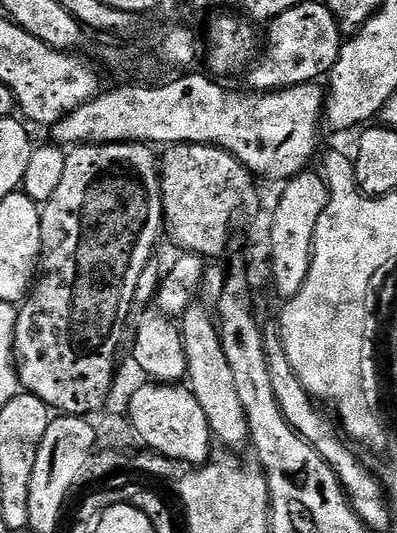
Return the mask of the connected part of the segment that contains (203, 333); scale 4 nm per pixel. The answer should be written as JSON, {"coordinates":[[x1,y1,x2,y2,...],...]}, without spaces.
{"coordinates":[[193,304,181,319,183,343,185,344,185,360,187,361,186,381,189,389,201,404,201,412,205,412,205,420,209,420,214,439,224,442,224,447,239,448,247,446,251,433,245,416,245,408,241,408,241,400,237,393,233,372,229,369,229,359,225,356,225,348,219,339,219,328,214,317,207,315,207,310,200,304]]}

